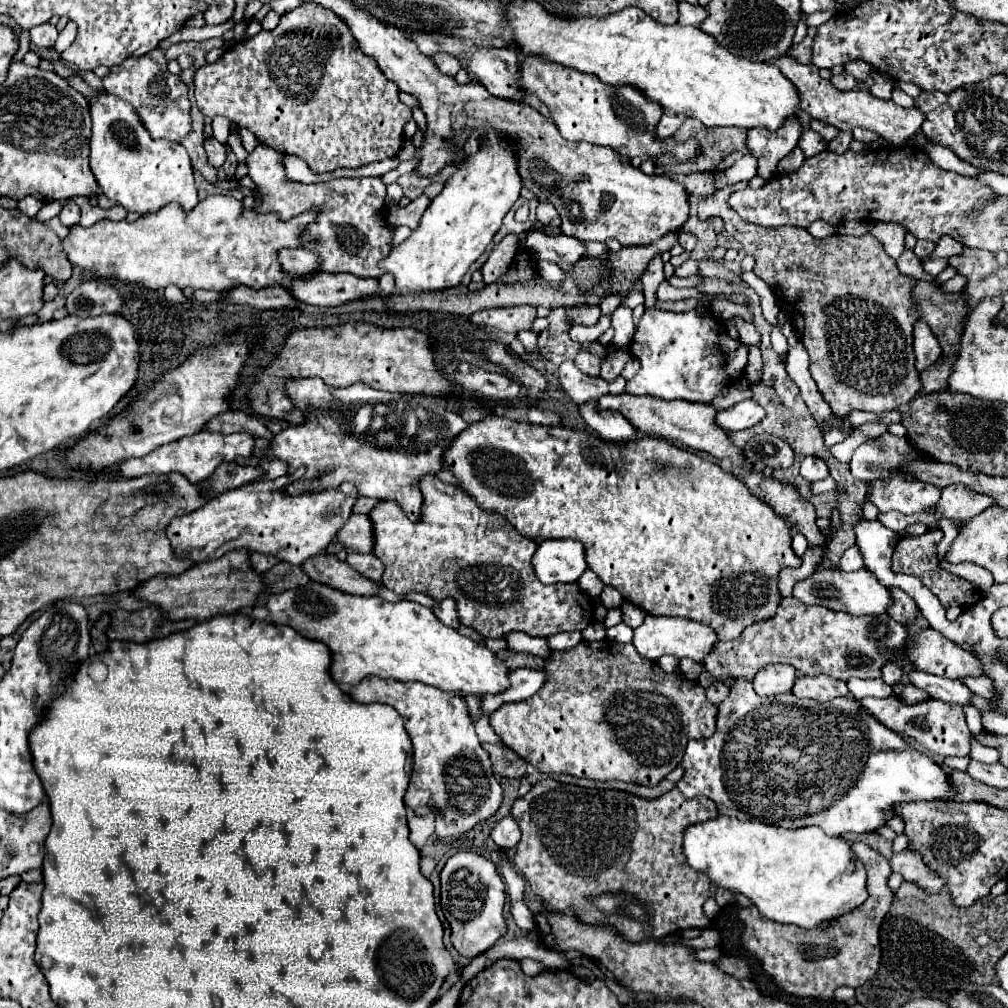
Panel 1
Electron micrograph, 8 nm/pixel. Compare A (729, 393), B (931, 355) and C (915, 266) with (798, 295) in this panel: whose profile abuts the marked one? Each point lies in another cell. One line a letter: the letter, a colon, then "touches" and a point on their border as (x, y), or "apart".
A: apart
B: touches (913, 348)
C: touches (904, 273)

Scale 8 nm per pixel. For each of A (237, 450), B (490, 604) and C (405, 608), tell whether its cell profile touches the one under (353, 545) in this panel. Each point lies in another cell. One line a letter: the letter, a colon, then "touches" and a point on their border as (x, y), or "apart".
A: apart
B: touches (373, 532)
C: apart

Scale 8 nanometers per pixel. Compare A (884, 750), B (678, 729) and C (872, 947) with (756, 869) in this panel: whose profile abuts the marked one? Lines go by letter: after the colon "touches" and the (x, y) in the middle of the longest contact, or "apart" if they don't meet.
A: touches (781, 826)
B: apart
C: touches (831, 920)

